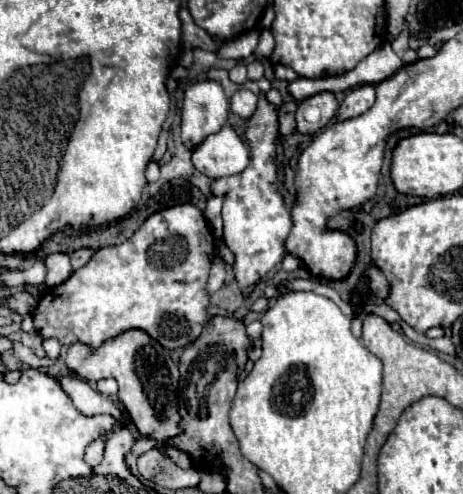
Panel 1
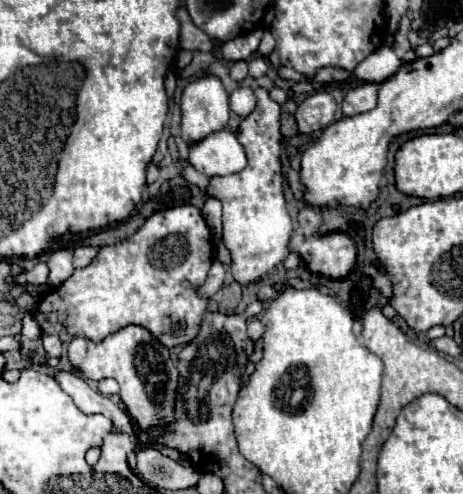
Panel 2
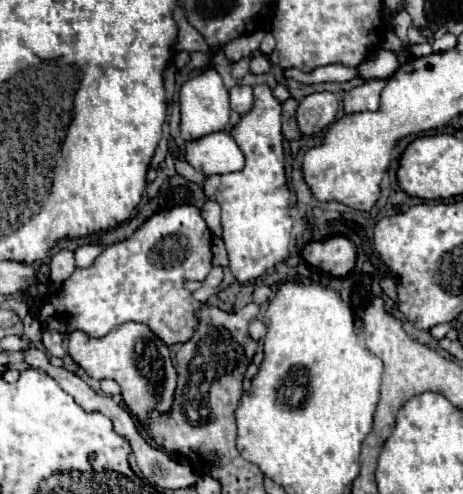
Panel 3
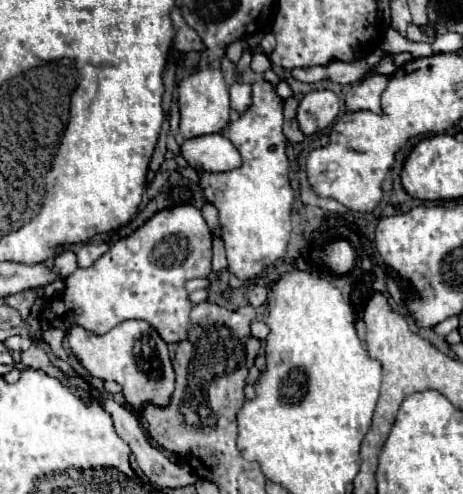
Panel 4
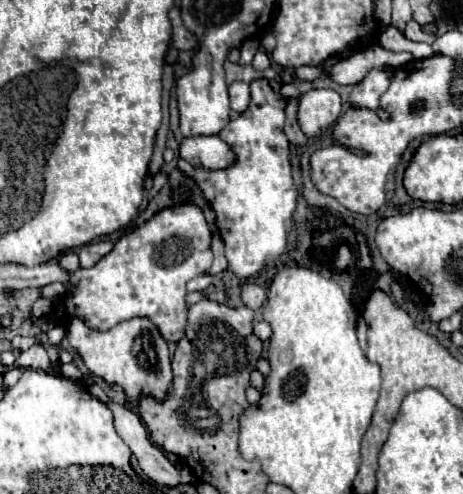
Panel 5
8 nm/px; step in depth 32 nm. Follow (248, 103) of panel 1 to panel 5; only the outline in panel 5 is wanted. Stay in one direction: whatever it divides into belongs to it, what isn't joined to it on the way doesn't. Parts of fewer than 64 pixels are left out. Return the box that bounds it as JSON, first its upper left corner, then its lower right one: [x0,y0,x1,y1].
[228,82,250,112]

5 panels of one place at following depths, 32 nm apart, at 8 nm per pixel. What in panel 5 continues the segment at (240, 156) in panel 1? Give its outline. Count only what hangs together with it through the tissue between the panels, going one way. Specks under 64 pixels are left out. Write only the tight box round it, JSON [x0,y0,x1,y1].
[180,136,234,168]

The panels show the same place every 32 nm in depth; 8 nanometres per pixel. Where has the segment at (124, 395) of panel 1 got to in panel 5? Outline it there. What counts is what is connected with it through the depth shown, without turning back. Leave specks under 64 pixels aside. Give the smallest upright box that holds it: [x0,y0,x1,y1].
[66,318,172,400]

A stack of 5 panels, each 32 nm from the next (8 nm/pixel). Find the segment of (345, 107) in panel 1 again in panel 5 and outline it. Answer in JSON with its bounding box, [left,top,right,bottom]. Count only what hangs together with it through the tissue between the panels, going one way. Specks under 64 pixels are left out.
[350,68,394,110]

